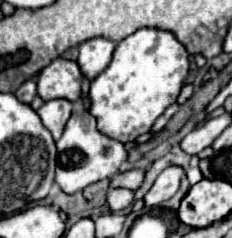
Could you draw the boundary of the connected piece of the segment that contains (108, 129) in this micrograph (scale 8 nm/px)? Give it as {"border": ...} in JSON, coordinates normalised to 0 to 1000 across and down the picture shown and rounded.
{"border":[[[599,122],[573,147],[539,155],[496,197],[487,248],[461,273],[461,290],[392,340],[384,475],[418,500],[418,542],[444,567],[461,567],[478,584],[504,584],[522,601],[582,592],[599,567],[642,559],[659,517],[703,483],[703,466],[737,433],[763,424],[763,408],[780,391],[780,366],[797,349],[797,324],[806,324],[806,290],[815,290],[815,223],[763,172],[763,155],[746,139],[694,130],[694,122]]]}

